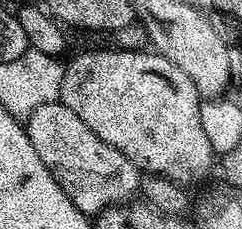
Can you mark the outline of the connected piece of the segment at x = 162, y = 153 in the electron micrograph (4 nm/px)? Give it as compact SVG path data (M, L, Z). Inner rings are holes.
M114 50L83 51L73 56L57 79L58 102L73 109L73 113L77 113L77 117L81 117L81 121L85 121L85 125L89 125L89 129L93 129L93 133L105 141L105 145L113 145L117 153L125 153L125 157L129 157L129 161L133 161L140 172L160 175L184 185L201 182L210 173L211 167L213 171L217 156L201 126L201 97L193 81L189 81L189 77L185 77L185 73L173 65L173 61L153 50Z

